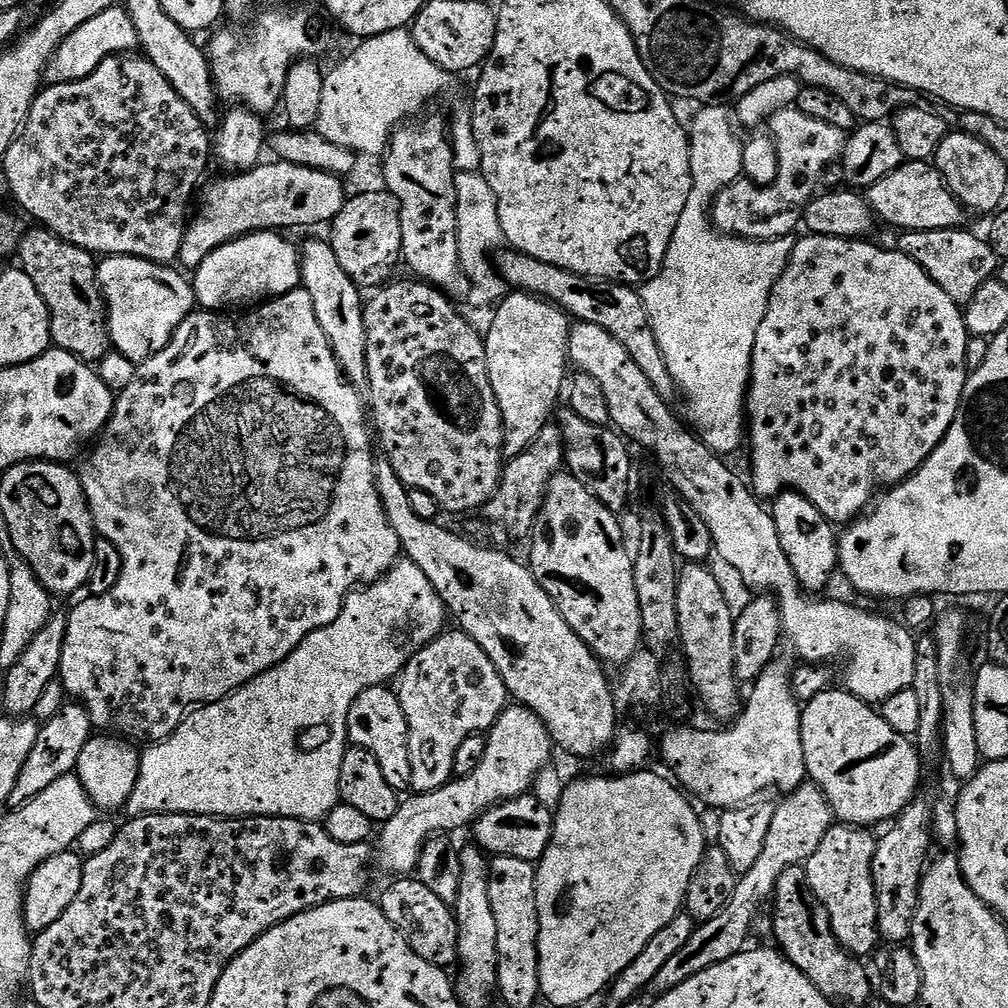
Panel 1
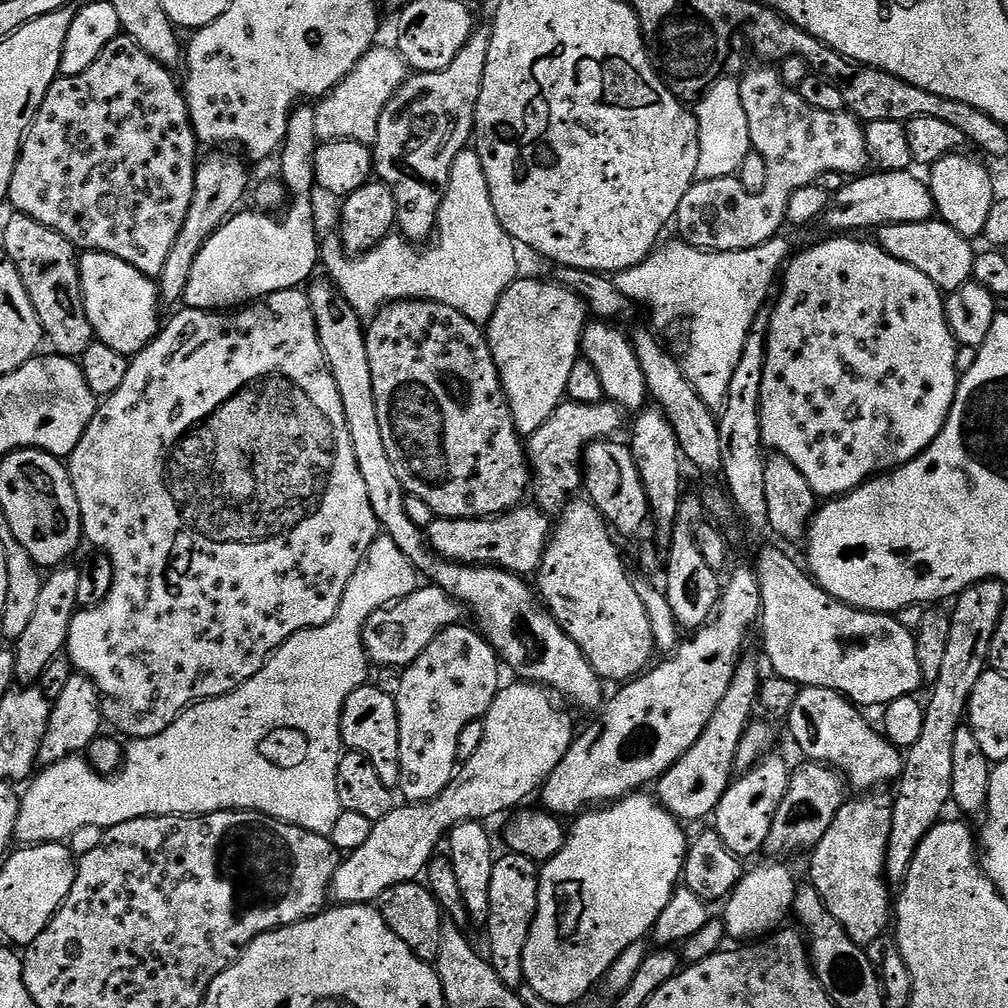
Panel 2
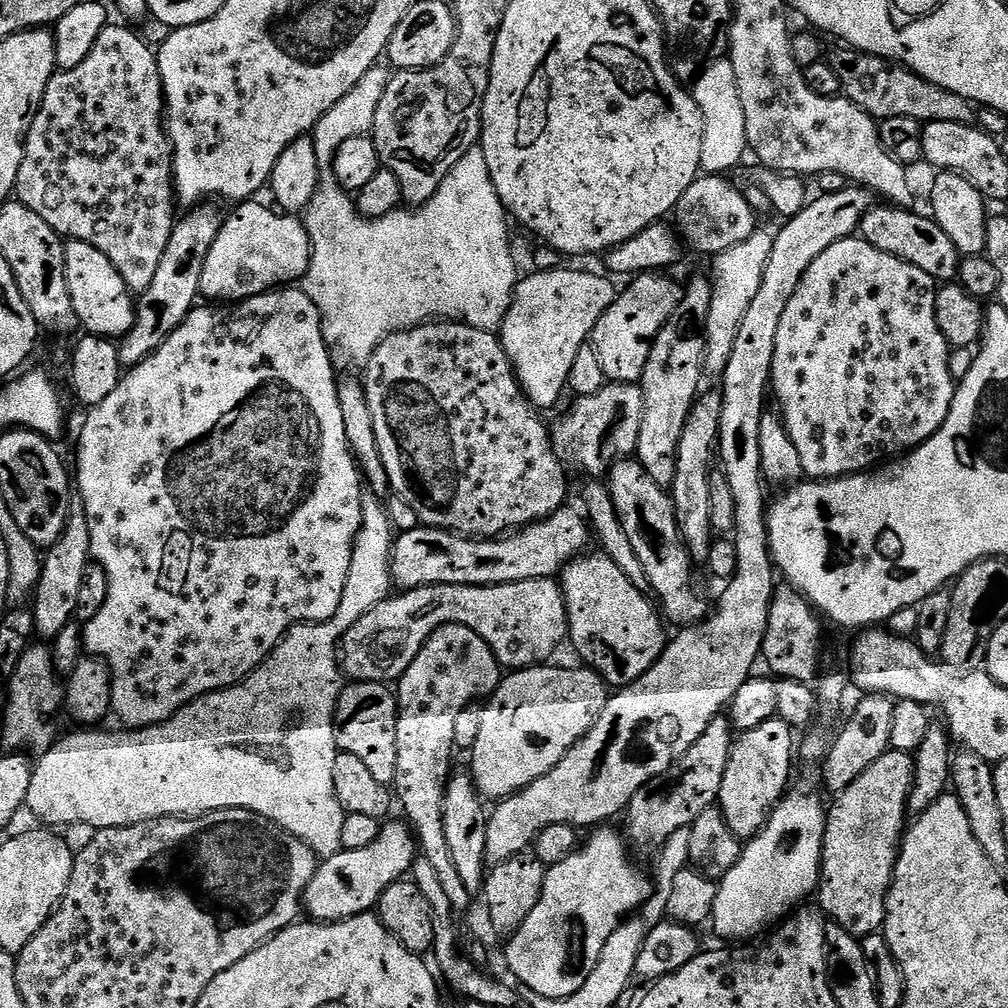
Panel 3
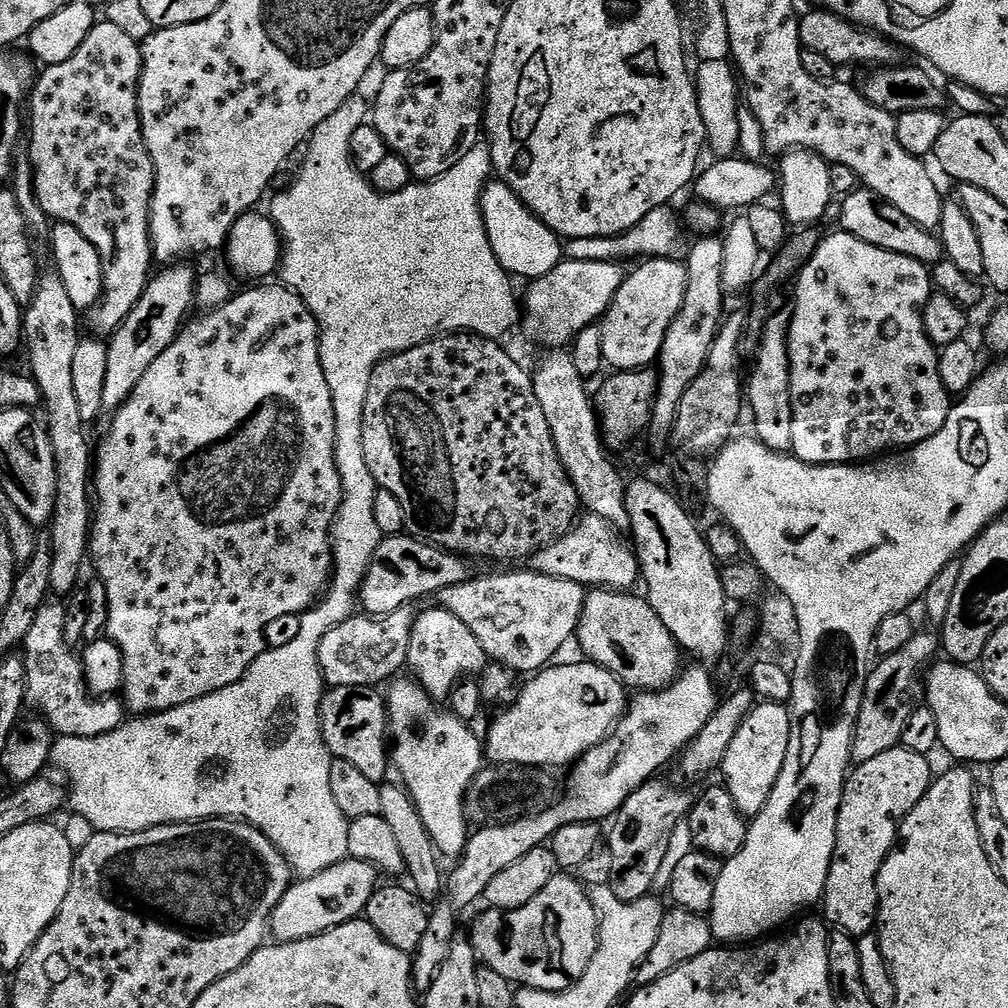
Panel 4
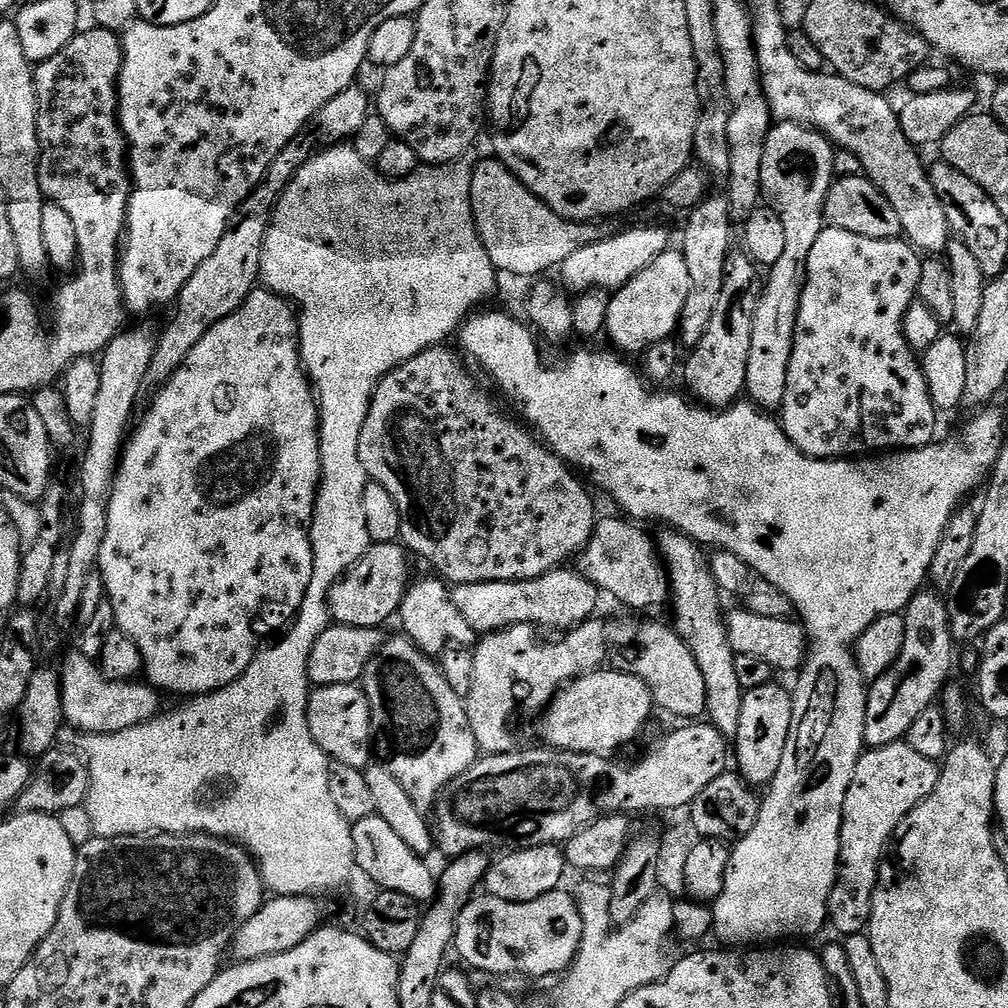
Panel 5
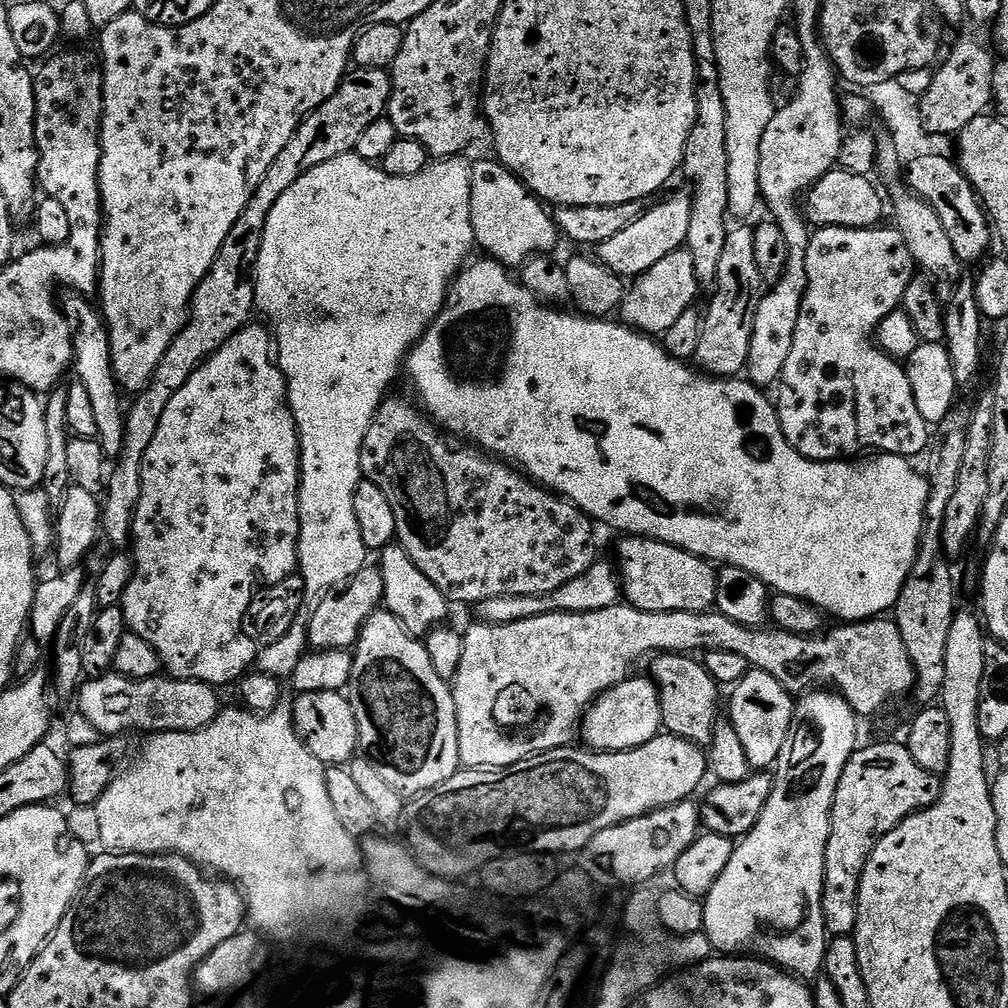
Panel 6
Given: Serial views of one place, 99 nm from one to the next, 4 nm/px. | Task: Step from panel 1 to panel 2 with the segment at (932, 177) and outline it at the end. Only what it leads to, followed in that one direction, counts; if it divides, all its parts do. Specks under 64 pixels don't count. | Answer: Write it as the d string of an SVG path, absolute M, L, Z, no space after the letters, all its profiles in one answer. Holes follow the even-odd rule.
M876 170L873 176L860 174L849 179L844 188L830 200L826 221L836 234L852 234L855 228L879 230L898 222L926 222L937 215L932 189L915 176L915 171L886 172Z

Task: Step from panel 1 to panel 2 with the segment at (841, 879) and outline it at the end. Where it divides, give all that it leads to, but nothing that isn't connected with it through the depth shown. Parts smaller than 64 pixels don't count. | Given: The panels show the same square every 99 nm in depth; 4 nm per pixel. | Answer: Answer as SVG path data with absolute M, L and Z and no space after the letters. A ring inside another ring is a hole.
M872 790L867 794L860 794L857 800L849 799L838 810L834 822L830 822L830 830L811 849L812 865L808 868L811 887L818 890L824 899L826 910L834 914L834 918L846 930L846 934L855 944L867 946L885 935L890 917L894 912L894 904L888 900L889 881L885 879L884 863L886 850L890 842L890 826L892 825L892 796L884 790Z

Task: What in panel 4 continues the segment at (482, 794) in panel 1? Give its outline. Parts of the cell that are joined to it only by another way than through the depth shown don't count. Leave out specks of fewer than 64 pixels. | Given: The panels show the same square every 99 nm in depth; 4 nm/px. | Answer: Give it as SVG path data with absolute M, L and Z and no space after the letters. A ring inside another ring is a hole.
M591 662L584 664L560 664L551 666L535 673L532 680L520 692L520 697L493 722L486 736L486 756L493 765L522 764L527 768L551 770L559 764L571 766L591 748L608 739L616 723L624 715L630 703L629 693L625 685L614 674ZM346 859L307 878L300 878L286 890L272 915L270 936L285 944L322 934L339 924L357 919L378 887L378 869L361 860Z

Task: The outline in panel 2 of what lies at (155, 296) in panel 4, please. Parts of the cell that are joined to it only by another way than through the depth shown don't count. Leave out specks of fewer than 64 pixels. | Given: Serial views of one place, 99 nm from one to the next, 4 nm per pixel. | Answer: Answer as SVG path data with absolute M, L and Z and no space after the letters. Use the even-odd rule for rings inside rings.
M232 150L209 152L212 153L208 157L205 155L197 163L194 202L190 204L190 214L186 214L186 222L182 224L182 234L178 234L174 250L170 250L170 258L166 260L166 270L162 270L162 274L158 277L160 295L165 301L179 301L183 297L190 282L190 270L194 270L194 258L198 258L205 242L231 221L228 219L239 210L240 203L248 196L247 166L249 165L245 157Z

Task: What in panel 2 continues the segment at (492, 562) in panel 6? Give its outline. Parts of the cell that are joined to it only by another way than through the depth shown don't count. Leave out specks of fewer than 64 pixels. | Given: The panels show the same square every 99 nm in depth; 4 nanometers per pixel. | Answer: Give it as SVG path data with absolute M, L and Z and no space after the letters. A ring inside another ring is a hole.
M399 300L394 304L386 305L371 317L364 333L364 341L366 354L370 354L370 378L374 378L374 406L378 406L378 426L382 430L382 442L386 442L386 454L390 454L394 474L398 474L405 493L422 498L422 502L426 502L426 506L434 510L437 518L445 520L454 518L481 520L484 516L499 516L501 512L510 512L517 507L523 501L520 499L530 492L530 469L526 444L514 426L514 418L510 414L510 406L500 375L494 366L485 329L445 304L429 300Z

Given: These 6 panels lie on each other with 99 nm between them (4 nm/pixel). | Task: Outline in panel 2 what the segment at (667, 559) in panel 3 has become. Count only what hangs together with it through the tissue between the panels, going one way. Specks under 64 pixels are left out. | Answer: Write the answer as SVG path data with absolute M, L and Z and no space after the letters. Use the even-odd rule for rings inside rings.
M612 438L595 440L584 452L582 488L587 499L592 501L593 506L604 515L617 533L620 531L624 536L636 536L650 524L648 499L642 478L638 474L638 466L634 466L631 447L627 443L615 444L616 442Z

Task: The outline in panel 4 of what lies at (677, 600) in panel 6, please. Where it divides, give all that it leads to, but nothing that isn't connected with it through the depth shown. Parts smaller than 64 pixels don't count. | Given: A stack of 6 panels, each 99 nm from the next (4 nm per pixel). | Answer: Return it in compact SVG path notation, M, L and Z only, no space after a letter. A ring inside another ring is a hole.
M593 512L581 515L572 525L572 531L539 548L533 556L528 557L526 564L538 574L578 582L592 590L628 592L642 580L635 547L621 533L613 530L606 518L598 518L598 514Z

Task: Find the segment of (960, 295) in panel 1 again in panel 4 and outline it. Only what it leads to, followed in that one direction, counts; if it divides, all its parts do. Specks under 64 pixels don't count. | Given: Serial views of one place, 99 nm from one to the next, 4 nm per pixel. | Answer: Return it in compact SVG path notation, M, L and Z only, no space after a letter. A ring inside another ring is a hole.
M857 187L855 192L843 197L840 208L839 227L849 232L854 238L862 242L870 242L870 246L878 246L882 250L890 250L894 254L902 254L906 258L914 258L926 265L937 264L944 256L944 248L940 244L940 237L935 231L918 226L898 206L890 206L878 194L868 188Z

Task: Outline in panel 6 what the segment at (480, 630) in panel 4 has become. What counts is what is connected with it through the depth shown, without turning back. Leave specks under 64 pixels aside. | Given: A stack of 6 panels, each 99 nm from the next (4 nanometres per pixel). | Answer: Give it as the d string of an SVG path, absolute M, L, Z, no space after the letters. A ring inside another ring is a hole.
M604 558L586 570L586 574L578 574L564 586L553 592L540 596L491 596L488 600L479 601L478 607L485 619L493 623L504 624L510 620L524 620L527 616L537 616L543 612L589 612L598 608L609 608L622 600L622 581L615 563L607 564Z

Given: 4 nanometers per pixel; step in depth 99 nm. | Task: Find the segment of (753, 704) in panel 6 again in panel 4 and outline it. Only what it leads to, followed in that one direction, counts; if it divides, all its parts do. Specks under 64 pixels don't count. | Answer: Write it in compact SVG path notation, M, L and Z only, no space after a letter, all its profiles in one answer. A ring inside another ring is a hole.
M780 702L757 703L742 726L738 726L738 734L734 734L734 742L730 742L726 750L722 783L730 790L734 806L738 806L745 818L755 818L764 809L766 802L770 802L774 782L778 782L778 774L782 774L782 766L786 762L791 733L792 713Z

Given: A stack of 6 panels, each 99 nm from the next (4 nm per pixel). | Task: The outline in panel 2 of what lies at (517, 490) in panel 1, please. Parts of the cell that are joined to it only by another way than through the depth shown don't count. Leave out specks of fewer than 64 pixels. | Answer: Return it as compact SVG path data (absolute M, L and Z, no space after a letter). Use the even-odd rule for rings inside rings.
M565 402L558 405L554 414L550 414L546 422L542 422L542 427L533 436L527 437L526 455L530 469L530 484L534 489L534 496L536 492L535 503L541 512L550 518L556 518L566 505L572 503L584 482L584 452L595 440L607 440L617 435L615 432L620 428L620 415L621 409L611 402Z

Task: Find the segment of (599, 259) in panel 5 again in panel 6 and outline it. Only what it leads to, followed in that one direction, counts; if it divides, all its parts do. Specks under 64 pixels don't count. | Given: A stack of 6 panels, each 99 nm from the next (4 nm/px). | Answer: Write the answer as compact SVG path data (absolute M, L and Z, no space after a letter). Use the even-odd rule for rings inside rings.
M676 192L669 200L661 204L653 203L638 218L638 222L630 222L626 230L614 234L610 242L602 242L598 246L598 258L611 272L615 272L621 278L635 278L641 276L654 262L662 262L666 254L674 254L681 251L688 243L690 234L690 214L692 213L692 193Z

